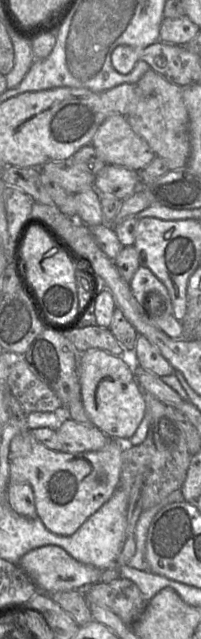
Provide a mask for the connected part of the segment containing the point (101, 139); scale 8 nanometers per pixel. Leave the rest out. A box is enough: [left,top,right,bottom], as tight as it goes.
[91,114,156,171]

